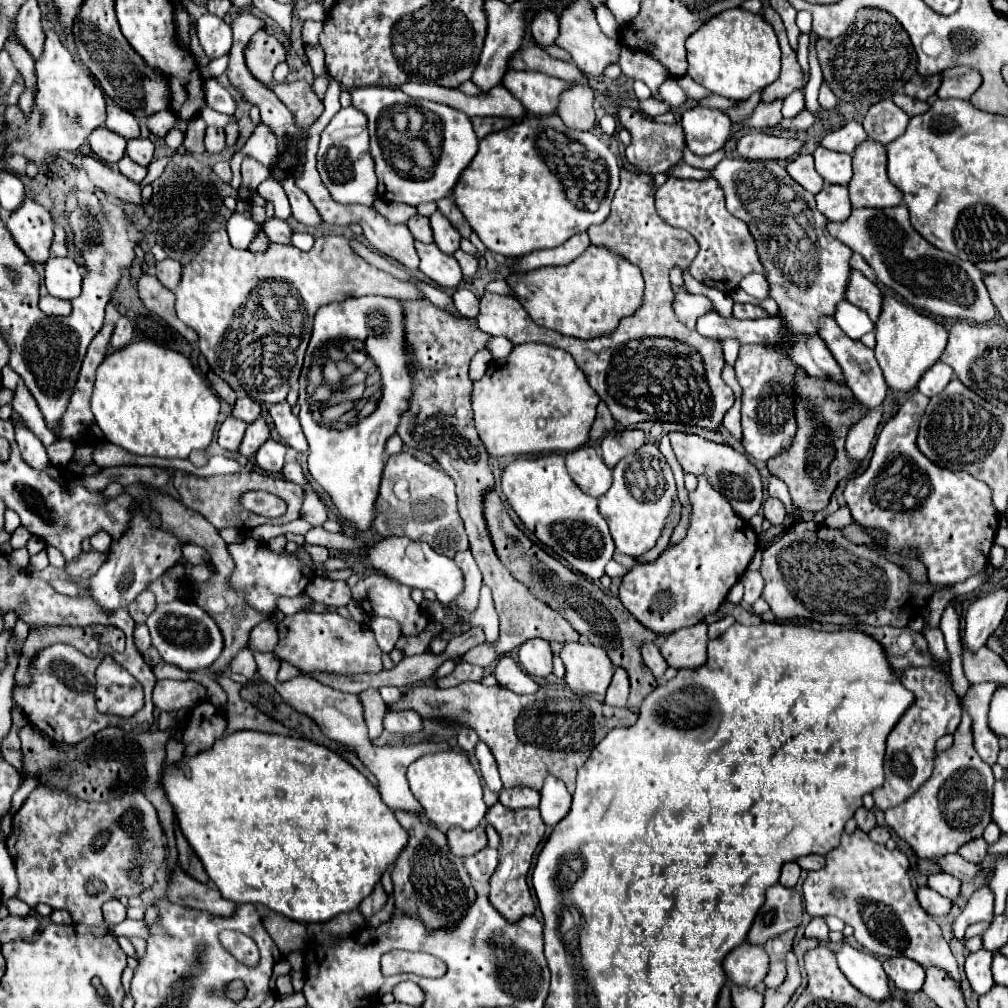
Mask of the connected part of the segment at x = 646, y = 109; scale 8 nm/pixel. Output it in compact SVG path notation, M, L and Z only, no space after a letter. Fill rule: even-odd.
M648 98L648 100L640 100L640 112L644 112L644 116L658 116L658 114L664 114L670 110L670 104L668 102L662 102L662 100L656 100L656 98Z

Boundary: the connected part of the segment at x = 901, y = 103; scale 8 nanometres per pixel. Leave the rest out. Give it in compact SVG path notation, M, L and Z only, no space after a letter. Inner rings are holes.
M896 94L892 100L894 100L894 102L898 104L898 108L902 108L910 118L916 116L916 114L924 114L924 112L930 108L928 102L918 102L918 100L912 100L912 98L902 96L902 94Z

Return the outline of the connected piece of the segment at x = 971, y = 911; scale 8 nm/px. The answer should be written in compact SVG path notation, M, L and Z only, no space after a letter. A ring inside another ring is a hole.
M980 888L980 890L976 890L970 896L964 912L956 918L956 922L954 922L954 936L956 938L964 936L964 930L970 924L980 922L980 920L990 922L992 918L994 918L994 894L990 892L990 888Z

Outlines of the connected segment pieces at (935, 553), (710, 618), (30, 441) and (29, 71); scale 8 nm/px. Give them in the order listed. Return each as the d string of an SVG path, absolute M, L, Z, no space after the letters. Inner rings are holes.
M914 392L890 418L874 446L872 460L864 474L854 476L848 480L844 488L846 504L850 506L854 522L866 526L866 528L882 528L886 530L886 544L894 550L916 550L916 554L922 558L922 562L928 568L930 582L940 586L950 586L956 582L964 582L970 576L984 574L988 570L990 560L990 548L994 544L996 530L1000 526L998 512L992 504L992 488L988 484L978 482L968 472L952 472L946 468L938 468L932 460L928 460L918 444L918 426L920 418L928 406L928 398L920 392Z
M724 602L722 604L722 608L720 610L716 610L716 612L712 612L712 614L708 614L702 622L706 622L706 624L712 624L712 622L716 622L718 618L722 618L722 616L726 616L726 614L730 614L730 616L734 616L740 624L746 624L746 626L750 626L750 624L758 624L758 622L762 622L762 618L758 616L758 614L752 614L752 612L748 612L748 610L744 610L742 606L736 606L736 604L730 604L730 602Z
M16 428L16 442L18 442L22 458L26 460L28 466L32 466L36 470L48 470L52 466L48 460L46 448L28 428Z
M14 34L10 36L8 40L8 52L12 52L12 60L16 60L16 68L20 68L20 74L24 76L24 82L26 82L26 88L32 88L36 86L36 74L34 74L34 60L32 56L28 56L28 52L16 44L16 38Z

